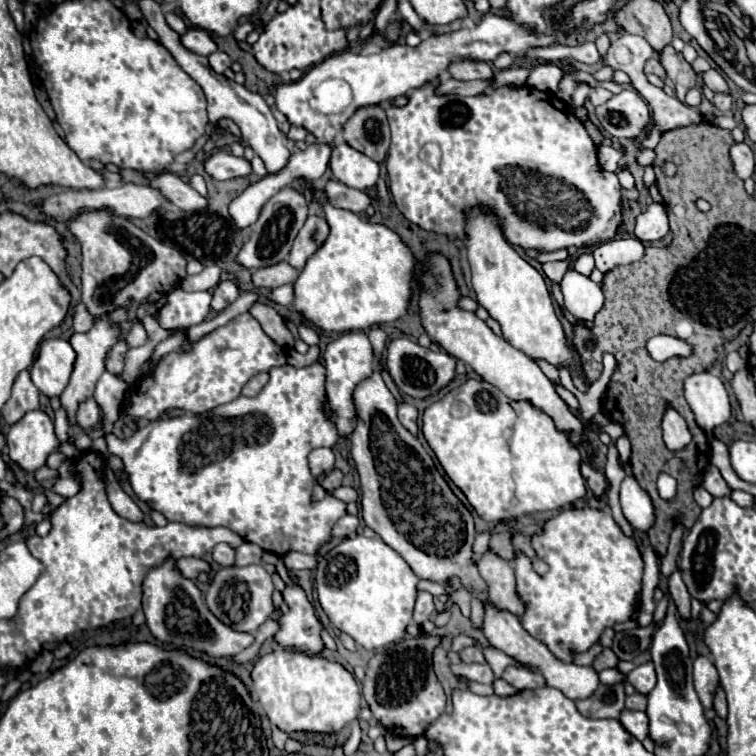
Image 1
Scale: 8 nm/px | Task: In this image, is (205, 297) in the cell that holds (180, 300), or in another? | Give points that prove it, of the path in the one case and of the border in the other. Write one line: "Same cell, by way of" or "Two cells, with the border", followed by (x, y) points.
Same cell, by way of (192, 300)

